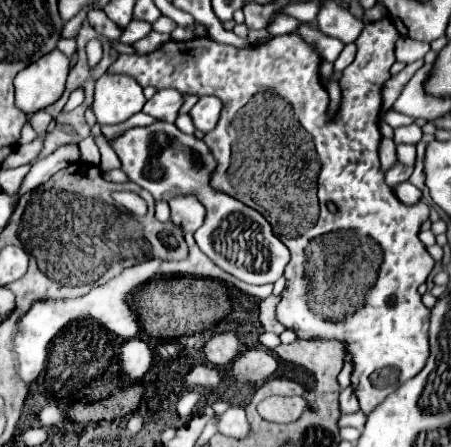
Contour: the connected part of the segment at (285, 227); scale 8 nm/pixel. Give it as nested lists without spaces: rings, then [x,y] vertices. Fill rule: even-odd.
[[[382,18],[382,20],[378,20],[378,22],[376,22],[376,24],[366,24],[366,26],[364,26],[364,30],[362,30],[362,32],[360,32],[360,36],[358,36],[358,40],[356,40],[356,46],[358,46],[358,52],[356,52],[356,60],[354,60],[354,64],[350,64],[350,66],[348,66],[348,68],[346,68],[346,70],[344,70],[344,74],[342,74],[342,78],[340,78],[340,86],[342,86],[342,94],[344,94],[344,100],[342,100],[342,108],[340,108],[340,110],[338,110],[338,116],[336,116],[336,118],[332,118],[332,120],[330,120],[330,122],[328,122],[328,116],[326,116],[326,108],[328,108],[328,100],[330,100],[330,98],[328,98],[328,92],[326,92],[326,88],[324,88],[324,84],[322,84],[322,78],[320,78],[320,76],[318,76],[318,66],[320,66],[320,62],[322,62],[322,60],[320,60],[320,58],[318,58],[318,50],[316,50],[316,48],[314,48],[314,46],[312,46],[312,44],[308,44],[308,42],[306,42],[306,40],[304,40],[304,38],[302,38],[302,36],[300,36],[300,34],[298,34],[298,32],[290,32],[290,34],[282,34],[282,36],[274,36],[274,38],[270,38],[270,40],[266,40],[266,42],[264,42],[264,44],[254,44],[254,46],[248,46],[248,48],[236,48],[236,46],[226,46],[226,44],[218,44],[218,42],[214,42],[214,40],[210,40],[210,38],[208,38],[208,36],[202,36],[202,38],[194,38],[194,40],[188,40],[188,42],[174,42],[174,40],[172,40],[172,42],[166,42],[166,44],[162,44],[162,46],[160,46],[160,48],[156,48],[156,50],[154,50],[154,52],[152,52],[152,53],[150,53],[150,54],[147,54],[147,55],[144,55],[144,56],[138,56],[138,55],[130,55],[130,56],[129,56],[129,55],[126,55],[126,54],[121,54],[121,55],[120,55],[120,56],[119,56],[119,57],[118,57],[118,58],[117,58],[117,60],[116,60],[116,62],[114,62],[114,64],[112,64],[112,66],[110,66],[110,68],[108,68],[108,74],[126,74],[126,76],[132,76],[132,78],[134,78],[134,80],[136,80],[136,82],[140,82],[140,86],[142,86],[142,88],[146,88],[146,86],[152,86],[152,88],[156,88],[156,90],[164,90],[164,88],[174,88],[174,90],[178,90],[178,92],[180,92],[180,94],[184,94],[184,96],[186,96],[186,94],[194,94],[194,96],[199,96],[199,97],[200,97],[200,96],[202,96],[202,94],[210,94],[210,96],[216,96],[216,98],[220,98],[220,100],[222,100],[222,104],[224,104],[224,108],[222,108],[222,114],[220,114],[220,119],[219,119],[219,121],[218,121],[218,124],[217,124],[217,125],[216,125],[216,127],[215,127],[215,129],[213,129],[213,130],[212,130],[212,131],[210,131],[210,132],[208,132],[208,133],[207,133],[207,134],[206,134],[206,135],[205,135],[205,136],[204,136],[204,137],[203,137],[203,139],[202,139],[202,140],[203,140],[203,141],[204,141],[204,142],[205,142],[205,143],[206,143],[206,144],[207,144],[207,146],[208,146],[208,147],[209,147],[209,149],[210,149],[210,151],[211,151],[211,153],[212,153],[212,154],[213,154],[213,156],[214,156],[214,158],[215,158],[215,159],[216,159],[216,160],[217,160],[217,161],[218,161],[218,166],[217,166],[217,168],[216,168],[216,170],[215,170],[215,171],[214,171],[214,173],[213,173],[213,174],[212,174],[212,177],[211,177],[211,180],[210,180],[210,184],[211,184],[211,186],[212,186],[212,187],[213,187],[213,188],[214,188],[214,190],[218,190],[218,192],[224,192],[224,194],[228,194],[228,196],[232,196],[232,198],[236,198],[236,200],[240,200],[240,202],[244,202],[244,204],[246,204],[246,206],[250,206],[250,208],[254,208],[254,210],[258,210],[258,212],[260,212],[260,214],[262,214],[262,216],[264,216],[264,218],[266,218],[266,220],[268,220],[268,222],[270,222],[270,224],[272,224],[272,230],[274,230],[274,234],[276,234],[276,238],[280,238],[280,240],[282,240],[282,242],[284,242],[284,244],[286,244],[286,246],[288,246],[288,248],[290,248],[290,252],[292,252],[292,258],[290,258],[290,262],[288,262],[288,266],[286,266],[286,272],[284,272],[284,276],[286,276],[286,280],[288,280],[288,284],[286,284],[286,290],[284,290],[284,292],[282,292],[282,300],[280,300],[280,304],[278,304],[278,308],[276,308],[276,316],[278,316],[278,322],[280,322],[280,324],[284,324],[284,326],[286,326],[286,328],[288,328],[288,330],[292,330],[292,332],[296,332],[296,336],[298,336],[298,338],[306,338],[306,340],[314,340],[314,338],[332,338],[332,340],[340,340],[340,342],[344,342],[344,346],[346,346],[346,350],[348,350],[348,354],[350,354],[350,356],[352,356],[352,360],[354,360],[354,374],[352,374],[352,384],[354,384],[354,388],[356,388],[356,396],[358,396],[358,400],[360,400],[360,408],[362,408],[362,410],[364,410],[364,412],[366,412],[366,414],[370,414],[370,412],[372,412],[372,410],[374,410],[374,408],[376,408],[376,406],[378,406],[378,404],[382,404],[382,402],[384,402],[384,400],[386,400],[386,396],[390,396],[390,394],[392,394],[392,392],[396,392],[396,390],[398,390],[398,386],[402,386],[402,384],[404,384],[404,382],[406,382],[406,380],[410,380],[410,378],[414,378],[414,376],[416,376],[416,374],[418,374],[418,372],[420,372],[420,370],[422,370],[422,368],[424,368],[424,366],[426,366],[426,360],[428,360],[428,356],[430,356],[430,346],[428,346],[428,326],[430,326],[430,324],[428,324],[428,320],[430,320],[430,310],[428,310],[428,308],[426,308],[426,306],[424,306],[424,304],[422,304],[422,296],[420,296],[420,294],[418,294],[418,286],[420,286],[420,284],[424,284],[424,282],[426,282],[426,278],[428,278],[428,274],[430,274],[430,272],[432,272],[432,268],[434,268],[434,260],[432,260],[432,258],[430,258],[430,254],[428,254],[428,252],[426,252],[426,248],[424,248],[424,244],[422,244],[422,242],[420,242],[420,240],[418,240],[418,230],[420,230],[420,226],[422,226],[422,222],[424,222],[424,220],[426,220],[426,218],[428,218],[428,206],[426,206],[426,204],[422,204],[422,202],[418,202],[418,204],[414,204],[414,206],[404,206],[404,204],[402,204],[402,202],[398,202],[398,198],[396,198],[396,196],[394,196],[394,192],[392,192],[392,190],[390,190],[390,188],[388,188],[388,186],[386,186],[386,182],[384,182],[384,174],[382,174],[382,172],[380,172],[380,166],[378,166],[378,144],[380,144],[380,138],[382,138],[382,136],[380,136],[380,130],[378,130],[378,112],[380,112],[380,104],[382,104],[382,98],[380,98],[380,90],[382,90],[382,84],[384,84],[384,82],[386,82],[386,80],[388,80],[388,78],[390,78],[390,66],[392,66],[392,64],[394,64],[394,62],[396,62],[396,56],[394,56],[394,48],[396,48],[396,40],[398,40],[398,38],[400,38],[400,34],[398,34],[398,30],[394,30],[394,24],[392,24],[392,22],[390,22],[390,20],[388,20],[388,18]],[[326,202],[334,202],[334,204],[336,204],[336,206],[338,206],[338,212],[336,212],[336,213],[331,213],[331,212],[328,212],[328,210],[326,210]],[[332,231],[338,231],[338,256],[336,256],[336,254],[334,254],[334,236],[336,236],[336,234],[334,234],[334,232],[332,232]],[[380,370],[386,370],[386,372],[388,372],[388,378],[376,378],[376,376],[380,376]]]

